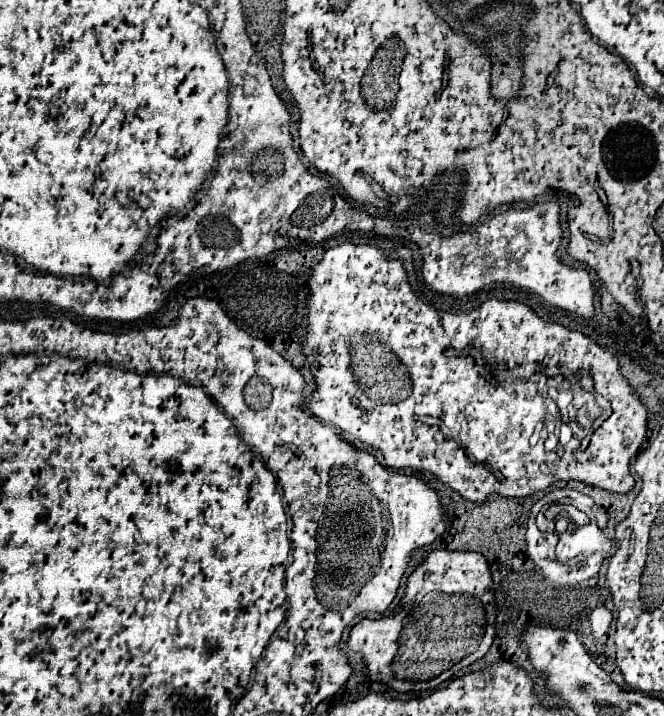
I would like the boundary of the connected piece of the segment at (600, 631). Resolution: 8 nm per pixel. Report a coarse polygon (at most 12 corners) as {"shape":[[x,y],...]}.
{"shape":[[604,605],[590,613],[590,625],[595,637],[605,635],[613,615]]}

